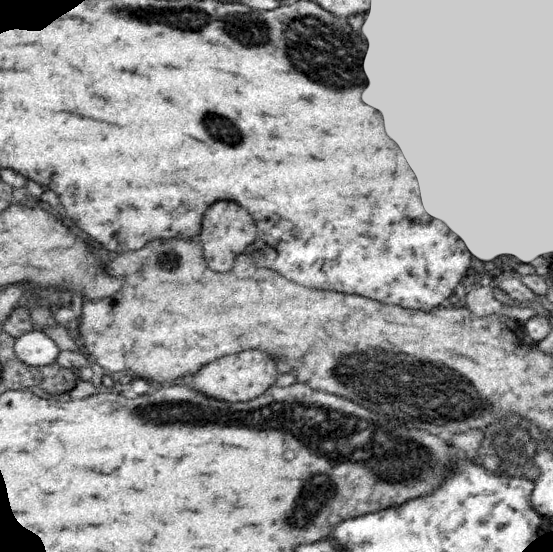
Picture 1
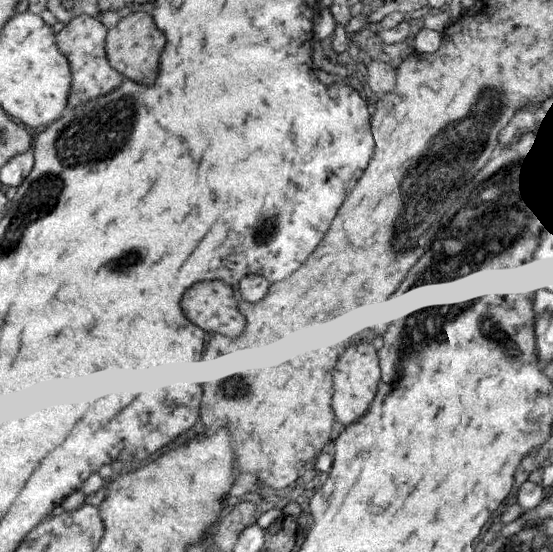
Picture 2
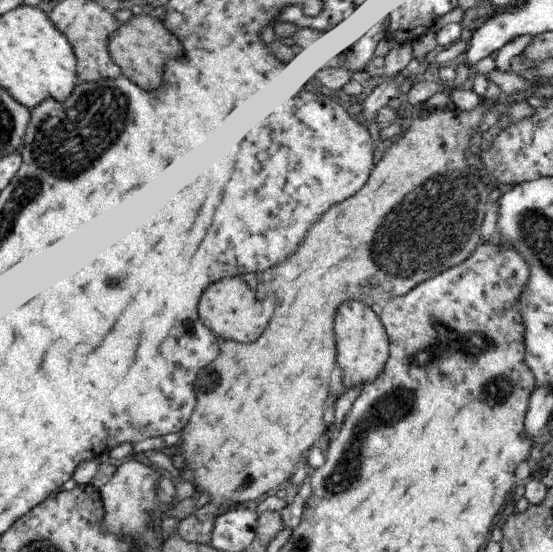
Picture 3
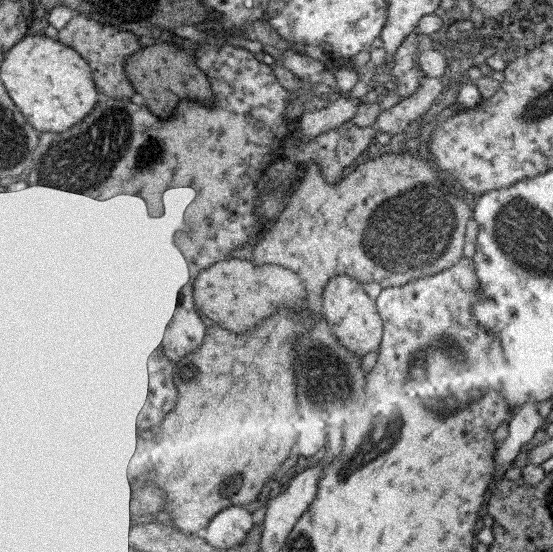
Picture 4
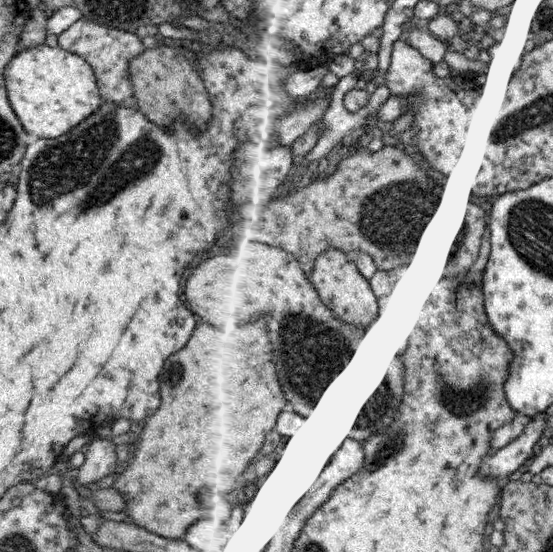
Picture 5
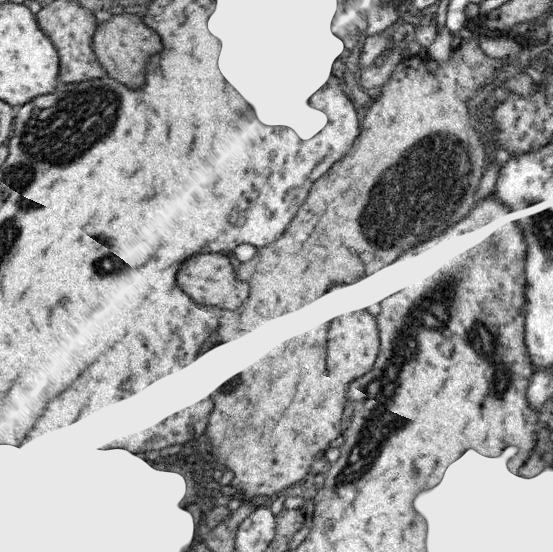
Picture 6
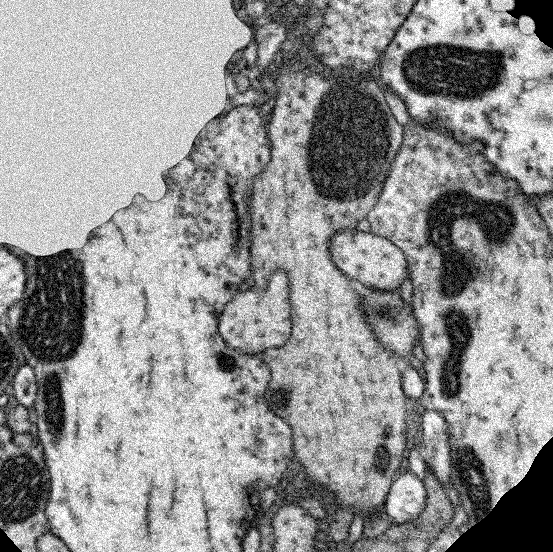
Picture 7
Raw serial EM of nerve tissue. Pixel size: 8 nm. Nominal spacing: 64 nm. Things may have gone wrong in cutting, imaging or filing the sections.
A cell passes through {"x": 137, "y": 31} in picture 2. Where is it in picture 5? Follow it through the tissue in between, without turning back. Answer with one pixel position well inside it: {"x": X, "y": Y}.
{"x": 162, "y": 68}

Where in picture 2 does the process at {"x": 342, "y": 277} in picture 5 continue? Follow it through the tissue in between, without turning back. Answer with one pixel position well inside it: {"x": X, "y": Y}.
{"x": 356, "y": 378}

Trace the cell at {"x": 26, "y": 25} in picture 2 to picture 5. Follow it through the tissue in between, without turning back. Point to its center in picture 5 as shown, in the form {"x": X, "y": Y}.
{"x": 52, "y": 94}

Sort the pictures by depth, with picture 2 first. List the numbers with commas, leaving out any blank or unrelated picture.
2, 1, 6, 3, 7, 4, 5

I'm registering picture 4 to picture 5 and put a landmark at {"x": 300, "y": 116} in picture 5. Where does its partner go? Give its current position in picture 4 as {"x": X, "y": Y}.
{"x": 307, "y": 132}

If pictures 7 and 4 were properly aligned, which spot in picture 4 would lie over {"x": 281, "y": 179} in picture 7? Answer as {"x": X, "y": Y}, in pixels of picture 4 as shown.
{"x": 338, "y": 207}

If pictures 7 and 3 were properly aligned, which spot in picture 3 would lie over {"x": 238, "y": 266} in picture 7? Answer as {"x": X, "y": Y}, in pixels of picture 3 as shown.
{"x": 259, "y": 250}

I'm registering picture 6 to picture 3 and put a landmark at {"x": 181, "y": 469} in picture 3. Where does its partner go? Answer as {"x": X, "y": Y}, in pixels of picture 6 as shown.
{"x": 199, "y": 477}

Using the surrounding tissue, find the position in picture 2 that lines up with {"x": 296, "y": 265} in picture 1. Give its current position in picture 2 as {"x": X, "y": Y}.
{"x": 276, "y": 259}

